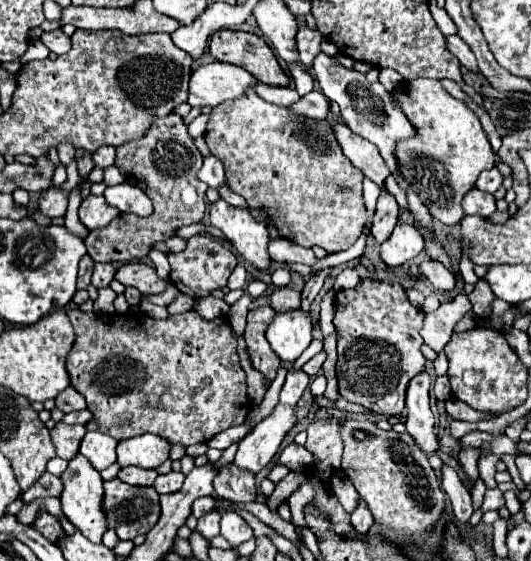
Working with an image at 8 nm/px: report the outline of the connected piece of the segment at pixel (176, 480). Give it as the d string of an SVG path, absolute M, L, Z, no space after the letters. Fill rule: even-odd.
M170 471L166 475L158 475L156 481L154 481L154 489L158 493L176 493L184 483L184 475L182 473L176 473L176 471Z

